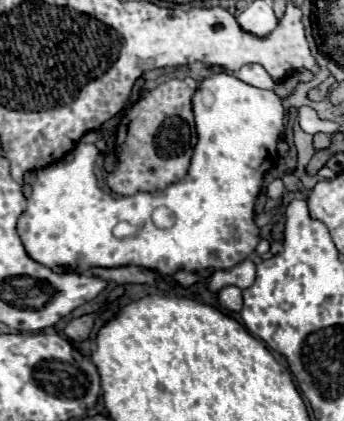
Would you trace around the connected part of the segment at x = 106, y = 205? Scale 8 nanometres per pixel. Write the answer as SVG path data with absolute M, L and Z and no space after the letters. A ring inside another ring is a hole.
M213 72L209 74L207 78L201 80L199 88L195 90L193 94L193 114L195 114L195 128L197 128L197 146L193 150L193 158L191 158L191 166L189 166L189 174L177 182L177 184L171 184L167 190L155 190L155 192L139 192L135 196L111 196L107 192L103 192L99 186L97 186L97 178L93 174L93 166L95 166L95 158L99 154L99 150L95 148L95 144L83 144L79 142L75 146L75 156L73 160L69 162L57 162L57 164L51 164L47 168L41 168L37 172L37 180L33 184L33 192L29 196L29 202L27 202L27 210L21 214L19 218L19 234L23 238L23 244L27 246L27 252L31 254L31 258L35 258L37 262L41 262L43 266L51 266L51 270L61 270L63 266L73 266L77 272L85 272L87 268L91 266L105 266L105 268L111 268L111 266L125 266L125 264L135 264L135 266L143 266L143 268L149 268L149 270L157 270L157 272L163 272L163 274L175 274L179 270L229 270L233 266L237 266L239 262L247 260L249 254L255 252L257 244L259 244L259 226L255 224L255 200L259 196L259 190L261 190L261 184L263 184L263 176L265 172L273 166L273 162L278 158L277 144L281 139L283 133L283 118L285 118L285 110L283 110L283 104L281 104L281 98L271 92L271 90L261 90L261 88L253 88L245 82L241 82L239 78L235 78L233 74L227 74L227 72ZM119 222L129 222L133 226L141 226L143 230L137 230L133 236L127 236L127 238L117 238L113 234L113 228L119 224Z

